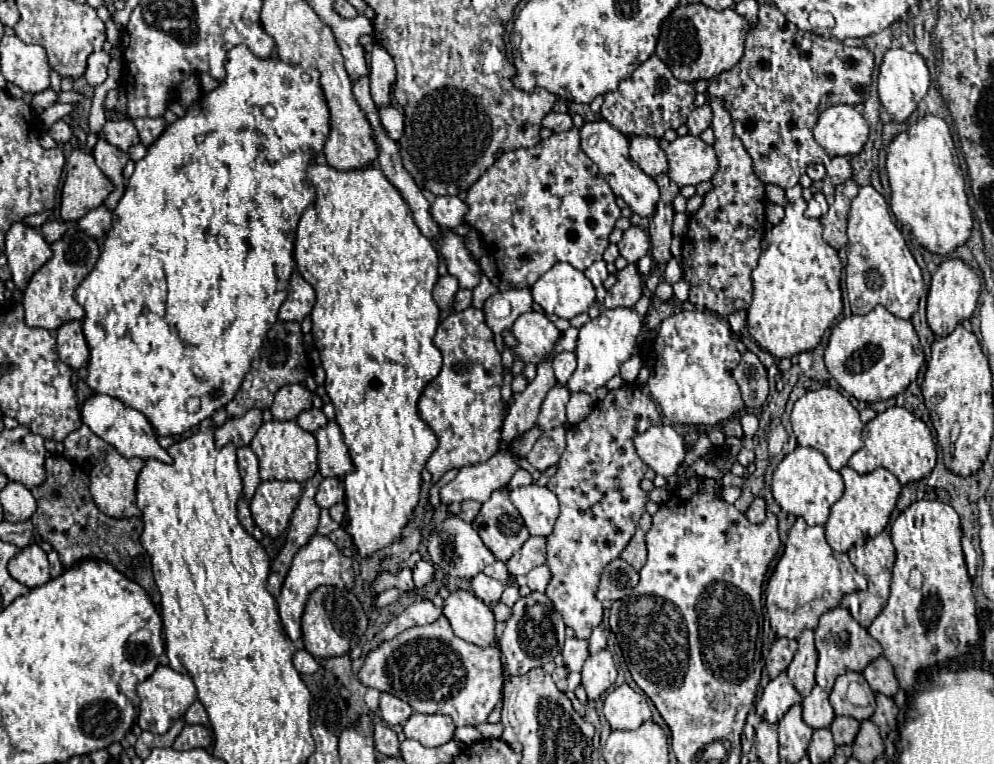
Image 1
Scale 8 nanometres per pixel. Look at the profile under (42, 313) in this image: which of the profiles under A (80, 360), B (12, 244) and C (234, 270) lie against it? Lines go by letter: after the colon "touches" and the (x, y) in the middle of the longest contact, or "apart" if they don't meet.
A: touches (65, 323)
B: touches (40, 267)
C: touches (83, 280)

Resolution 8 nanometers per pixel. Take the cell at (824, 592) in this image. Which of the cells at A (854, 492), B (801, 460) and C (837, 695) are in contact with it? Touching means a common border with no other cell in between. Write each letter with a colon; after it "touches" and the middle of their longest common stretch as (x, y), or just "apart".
A: touches (829, 544)
B: touches (807, 523)
C: apart

